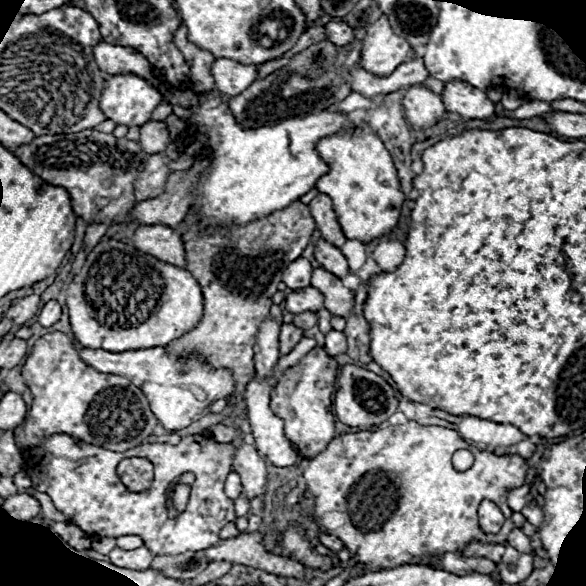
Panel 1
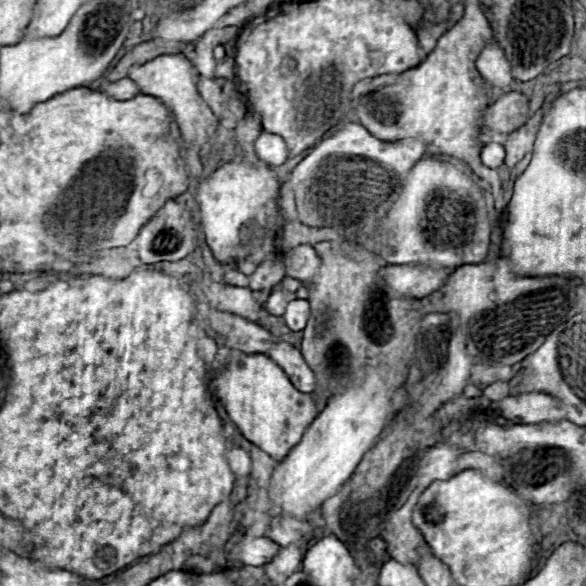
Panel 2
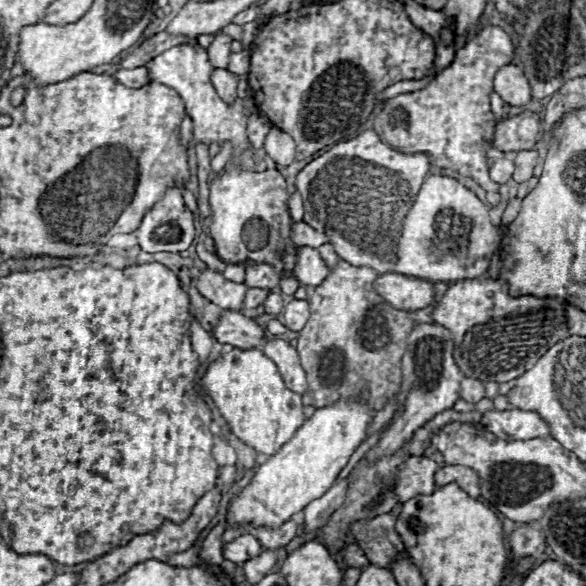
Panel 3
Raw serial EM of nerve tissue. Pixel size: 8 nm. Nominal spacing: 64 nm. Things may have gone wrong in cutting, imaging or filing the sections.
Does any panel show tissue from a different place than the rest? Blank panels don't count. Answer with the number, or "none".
none

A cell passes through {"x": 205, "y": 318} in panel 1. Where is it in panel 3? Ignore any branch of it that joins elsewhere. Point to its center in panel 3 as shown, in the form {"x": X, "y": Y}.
{"x": 354, "y": 341}

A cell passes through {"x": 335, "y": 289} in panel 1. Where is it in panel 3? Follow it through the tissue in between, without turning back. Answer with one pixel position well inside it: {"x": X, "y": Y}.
{"x": 230, "y": 295}

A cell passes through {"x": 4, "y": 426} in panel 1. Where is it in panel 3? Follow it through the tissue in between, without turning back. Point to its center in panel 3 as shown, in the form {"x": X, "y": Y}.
{"x": 510, "y": 84}

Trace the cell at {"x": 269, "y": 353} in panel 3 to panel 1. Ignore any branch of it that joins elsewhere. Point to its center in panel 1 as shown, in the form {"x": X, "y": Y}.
{"x": 326, "y": 220}

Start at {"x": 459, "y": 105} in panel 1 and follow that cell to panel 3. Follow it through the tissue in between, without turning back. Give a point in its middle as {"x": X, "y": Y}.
{"x": 247, "y": 546}

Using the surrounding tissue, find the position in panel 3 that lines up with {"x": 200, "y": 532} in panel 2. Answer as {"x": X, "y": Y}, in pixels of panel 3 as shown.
{"x": 182, "y": 524}

